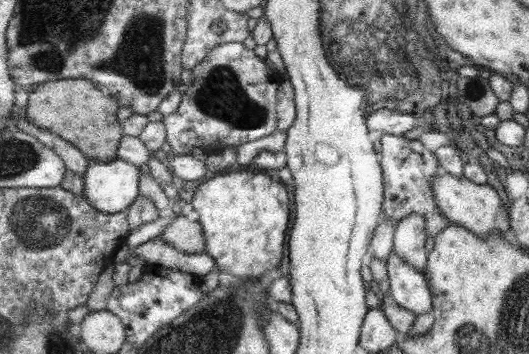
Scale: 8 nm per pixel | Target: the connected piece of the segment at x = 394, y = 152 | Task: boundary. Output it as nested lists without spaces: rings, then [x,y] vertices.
[[[378,134],[377,137],[380,139],[381,144],[380,161],[382,162],[383,182],[385,183],[383,210],[386,213],[384,214],[384,219],[389,219],[395,226],[395,224],[410,214],[423,215],[423,218],[426,219],[426,234],[434,238],[437,233],[441,233],[451,223],[438,209],[438,205],[433,198],[433,189],[430,186],[430,178],[439,172],[437,157],[431,151],[425,149],[418,140],[408,140],[403,135],[390,134]]]

